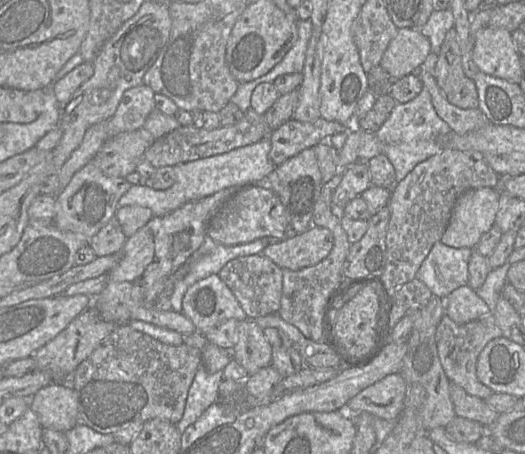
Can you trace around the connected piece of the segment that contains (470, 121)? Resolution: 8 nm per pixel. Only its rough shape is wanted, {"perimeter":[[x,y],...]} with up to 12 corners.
{"perimeter":[[417,72],[437,115],[464,135],[489,123],[479,107],[451,104],[433,73]]}

